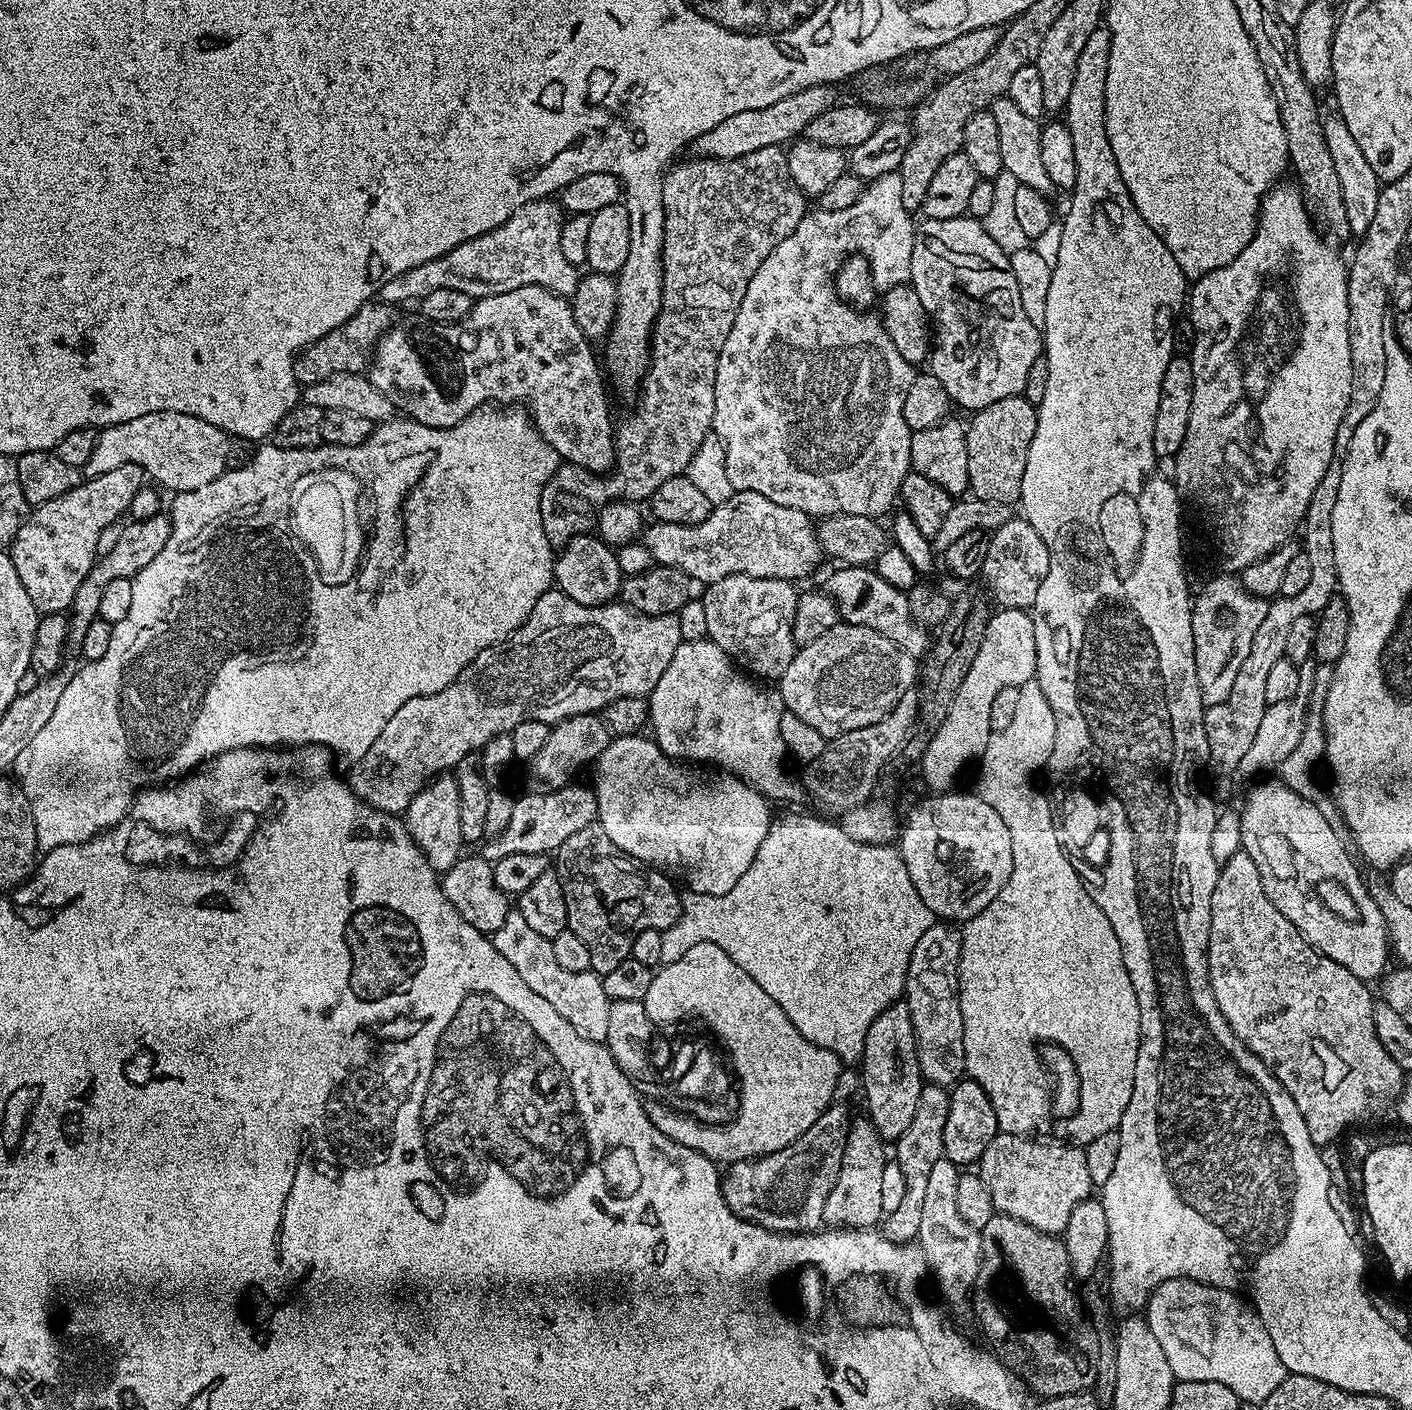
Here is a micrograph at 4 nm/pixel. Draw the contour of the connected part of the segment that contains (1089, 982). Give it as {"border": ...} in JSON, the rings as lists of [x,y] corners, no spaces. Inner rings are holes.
{"border":[[[1035,678],[1026,681],[1016,688],[1019,701],[1015,708],[1014,718],[1008,723],[1006,730],[993,732],[990,742],[986,746],[983,756],[978,761],[980,777],[976,780],[975,795],[982,798],[982,802],[990,802],[998,815],[1006,822],[1006,830],[1010,830],[1010,846],[1014,850],[1014,866],[1010,870],[1010,878],[1002,890],[974,918],[970,918],[964,925],[960,934],[962,946],[960,947],[960,1005],[962,1006],[962,1026],[964,1027],[964,1045],[966,1046],[966,1062],[964,1071],[982,1090],[986,1090],[986,1098],[990,1098],[990,1106],[994,1106],[994,1118],[998,1118],[1000,1132],[1009,1132],[1015,1136],[1029,1135],[1032,1128],[1032,1112],[1044,1112],[1048,1104],[1044,1100],[1032,1100],[1032,1080],[1044,1084],[1052,1080],[1056,1089],[1052,1096],[1058,1103],[1064,1104],[1064,1124],[1056,1128],[1057,1137],[1067,1137],[1069,1141],[1083,1146],[1094,1142],[1101,1134],[1115,1132],[1120,1127],[1120,1119],[1126,1110],[1126,1102],[1130,1102],[1130,1094],[1134,1090],[1134,1062],[1138,1062],[1138,1046],[1140,1045],[1140,1011],[1138,1010],[1138,994],[1134,994],[1134,986],[1130,986],[1130,974],[1126,974],[1126,966],[1122,962],[1122,950],[1118,938],[1114,934],[1114,926],[1110,926],[1110,918],[1102,914],[1098,902],[1094,902],[1089,885],[1085,884],[1081,873],[1076,873],[1070,857],[1064,853],[1060,845],[1060,836],[1056,833],[1058,821],[1054,815],[1054,804],[1036,789],[1032,779],[1036,771],[1043,769],[1048,763],[1050,754],[1054,750],[1054,734],[1056,733],[1056,719],[1050,710],[1050,702],[1046,702],[1046,694],[1042,694],[1042,686],[1038,686]],[[1032,1056],[1037,1060],[1032,1064]]]}

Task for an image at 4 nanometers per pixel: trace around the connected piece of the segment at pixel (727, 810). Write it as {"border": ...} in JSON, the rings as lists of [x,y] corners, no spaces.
{"border":[[[644,734],[618,736],[612,739],[606,746],[606,750],[602,750],[602,754],[597,758],[594,771],[596,771],[594,791],[598,805],[598,823],[602,826],[602,830],[606,830],[606,835],[614,841],[614,846],[618,846],[618,850],[626,850],[626,854],[638,858],[644,864],[649,864],[651,868],[660,869],[661,872],[679,881],[681,885],[684,883],[685,889],[693,892],[721,896],[732,890],[735,883],[738,882],[738,878],[742,878],[742,874],[746,874],[746,870],[750,870],[750,862],[754,862],[754,854],[758,854],[758,846],[762,846],[762,838],[766,838],[766,830],[774,819],[774,812],[768,809],[770,807],[768,797],[763,796],[758,790],[754,790],[746,781],[740,780],[728,772],[705,770],[703,767],[693,766],[688,762],[674,760],[658,747],[655,739]]]}

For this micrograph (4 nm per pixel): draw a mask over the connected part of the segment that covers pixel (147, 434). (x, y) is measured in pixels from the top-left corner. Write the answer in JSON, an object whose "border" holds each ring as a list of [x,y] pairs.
{"border":[[[151,412],[130,422],[99,429],[90,462],[86,462],[82,472],[91,478],[109,470],[118,470],[118,466],[133,464],[151,479],[153,476],[161,489],[169,488],[172,494],[189,492],[214,482],[214,478],[226,471],[230,464],[228,443],[230,437],[227,432],[218,430],[218,426],[210,426],[210,422],[202,422],[202,418],[177,412]]]}

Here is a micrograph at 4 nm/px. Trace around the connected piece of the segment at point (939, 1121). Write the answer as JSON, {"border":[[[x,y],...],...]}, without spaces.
{"border":[[[925,1083],[918,1094],[918,1106],[906,1134],[894,1141],[896,1156],[894,1162],[902,1166],[902,1175],[906,1177],[906,1194],[893,1212],[887,1213],[882,1220],[882,1235],[895,1244],[907,1244],[916,1240],[918,1226],[922,1226],[922,1202],[926,1195],[926,1182],[930,1178],[930,1169],[944,1155],[942,1130],[946,1130],[946,1118],[950,1111],[949,1089],[943,1084]]]}

